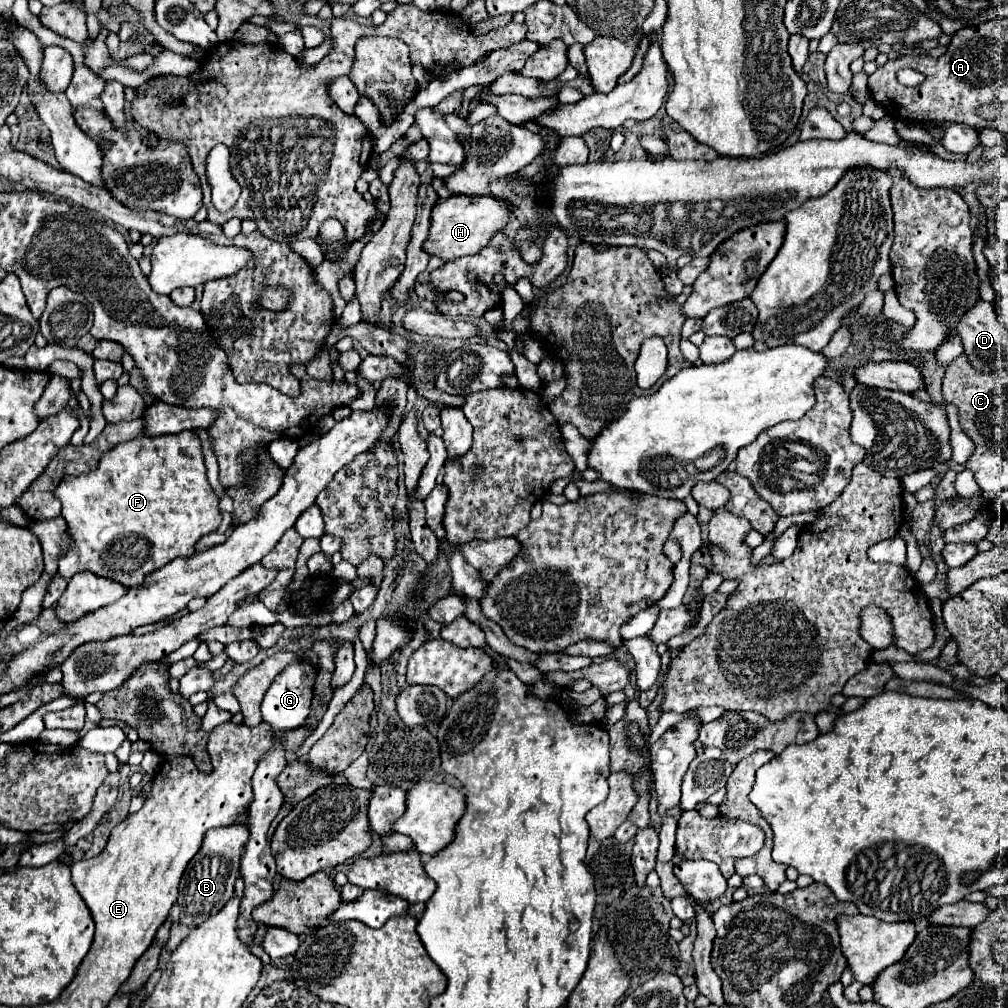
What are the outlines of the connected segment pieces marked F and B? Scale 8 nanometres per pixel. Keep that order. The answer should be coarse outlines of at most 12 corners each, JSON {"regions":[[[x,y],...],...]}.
{"regions":[[[190,430],[62,478],[58,572],[126,588],[222,522]],[[248,826],[208,830],[180,880],[180,924],[234,896]]]}

